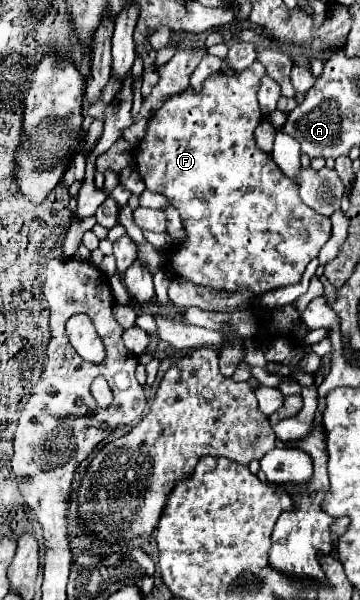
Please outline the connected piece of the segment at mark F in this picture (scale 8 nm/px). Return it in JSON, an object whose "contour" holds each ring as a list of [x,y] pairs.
{"contour":[[[255,61],[249,69],[225,75],[221,71],[203,81],[201,91],[183,91],[171,95],[163,109],[157,109],[147,123],[147,133],[137,145],[135,167],[145,187],[163,193],[181,213],[187,241],[177,247],[167,269],[179,279],[193,281],[217,291],[249,289],[255,295],[301,281],[305,267],[319,255],[319,249],[331,237],[331,219],[317,215],[299,199],[297,183],[289,179],[271,159],[269,153],[255,145],[253,131],[263,115],[257,103],[259,79],[265,67]]]}

